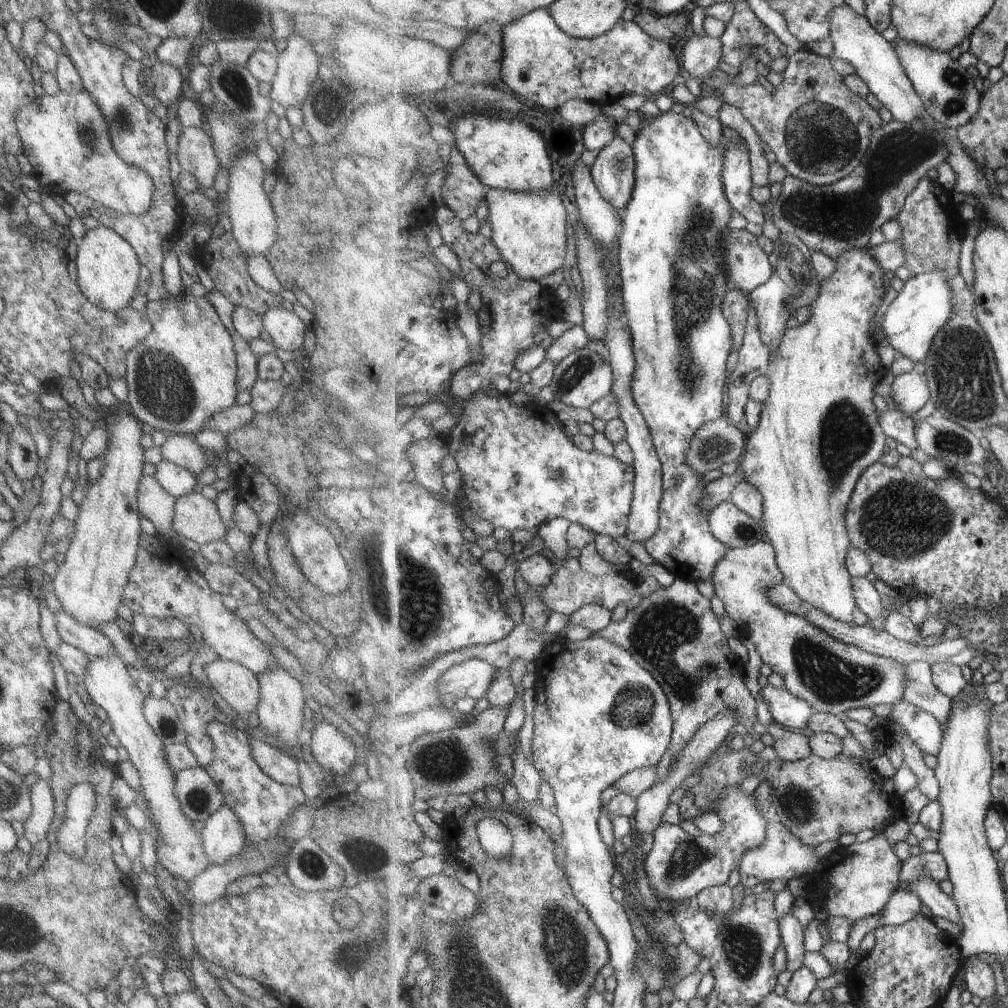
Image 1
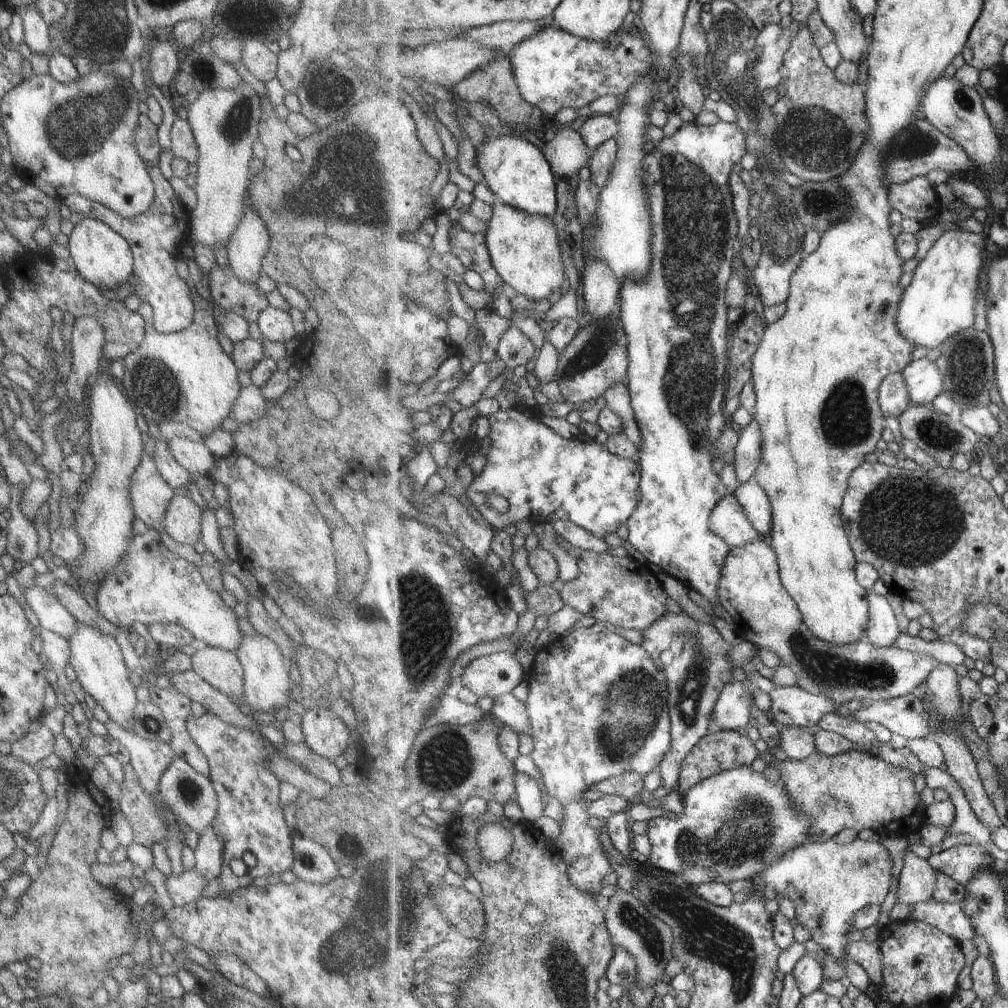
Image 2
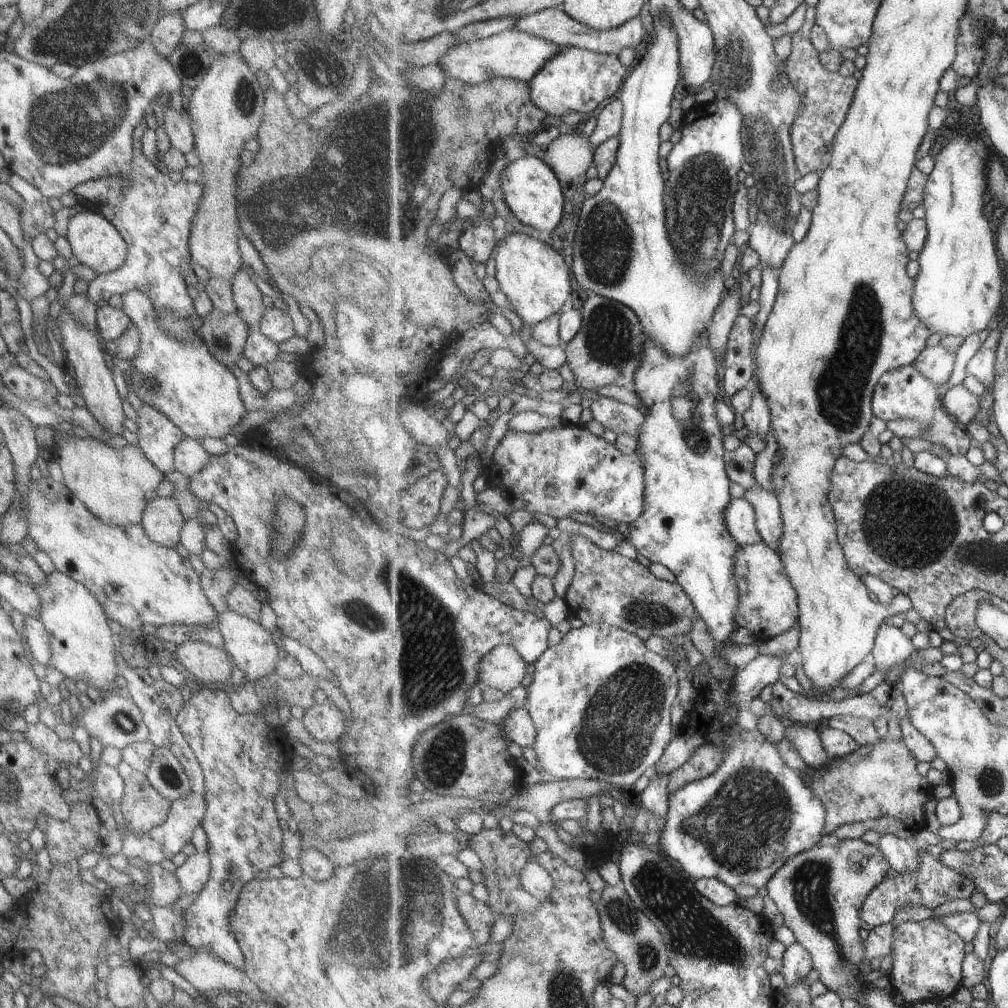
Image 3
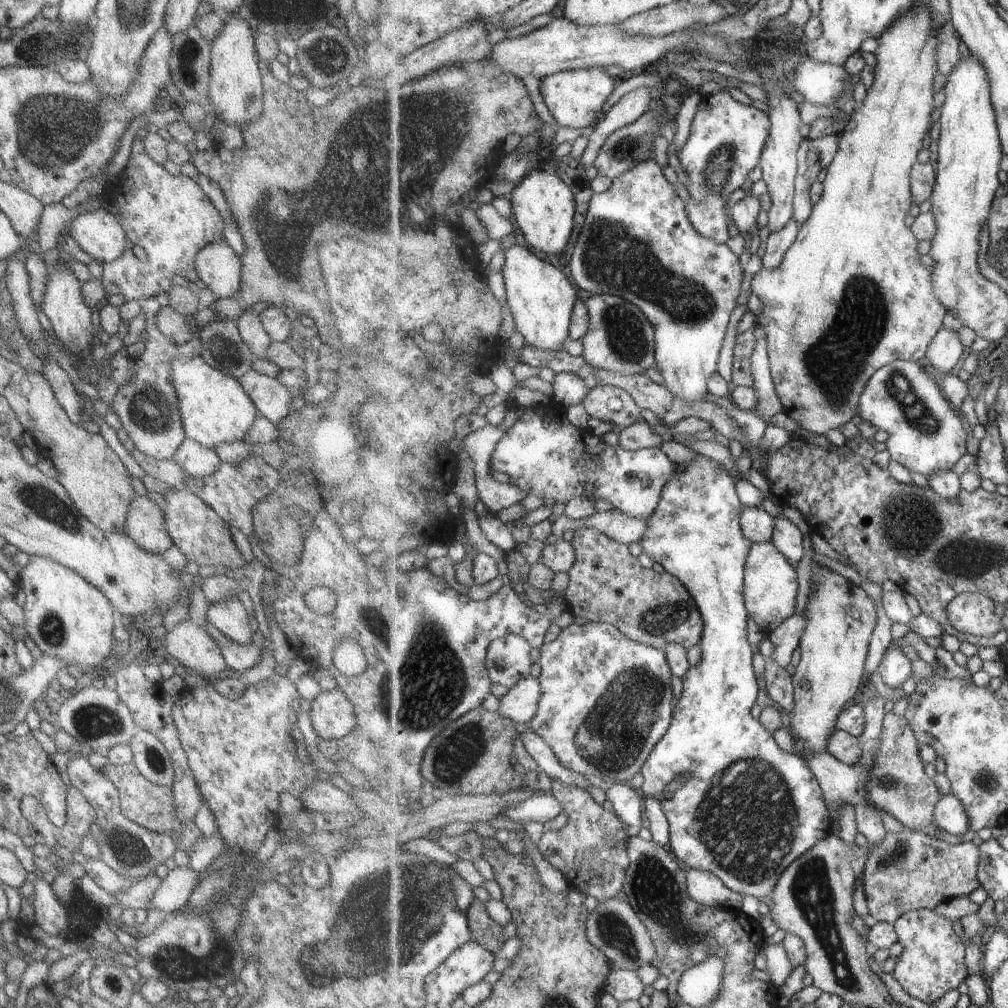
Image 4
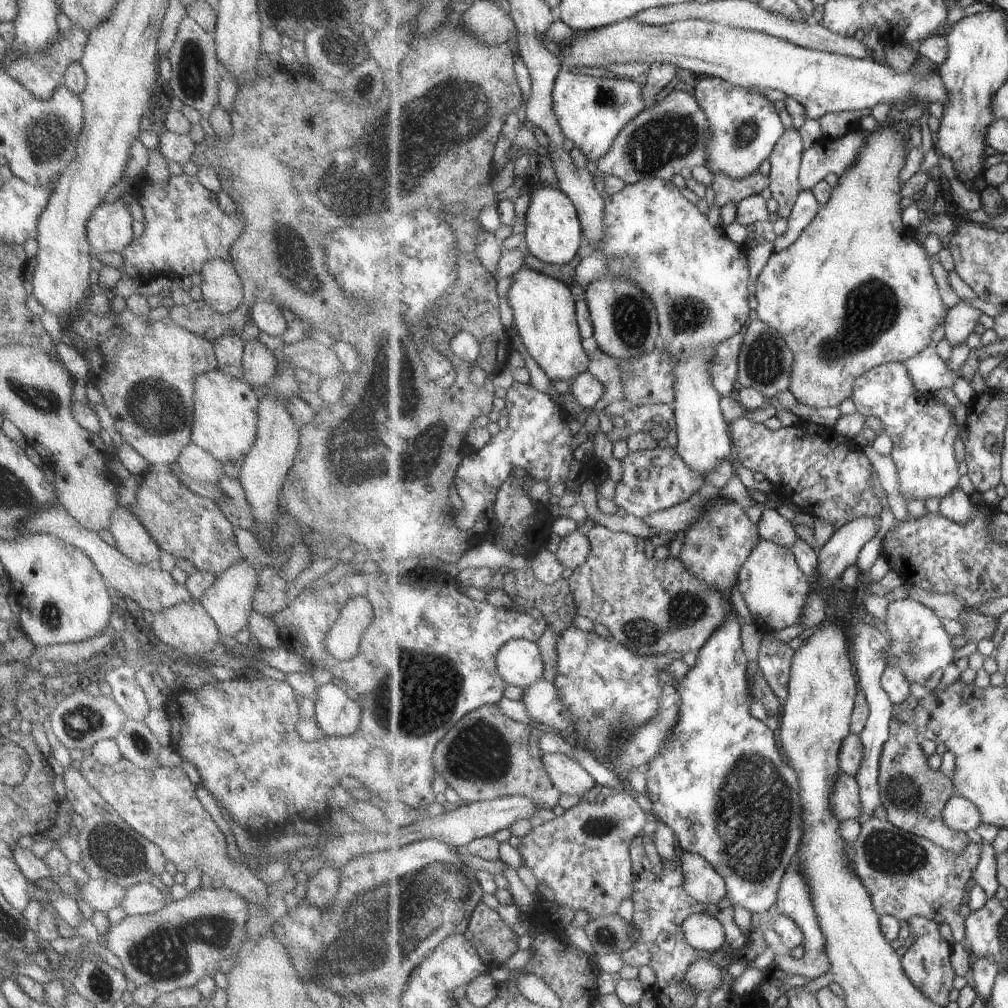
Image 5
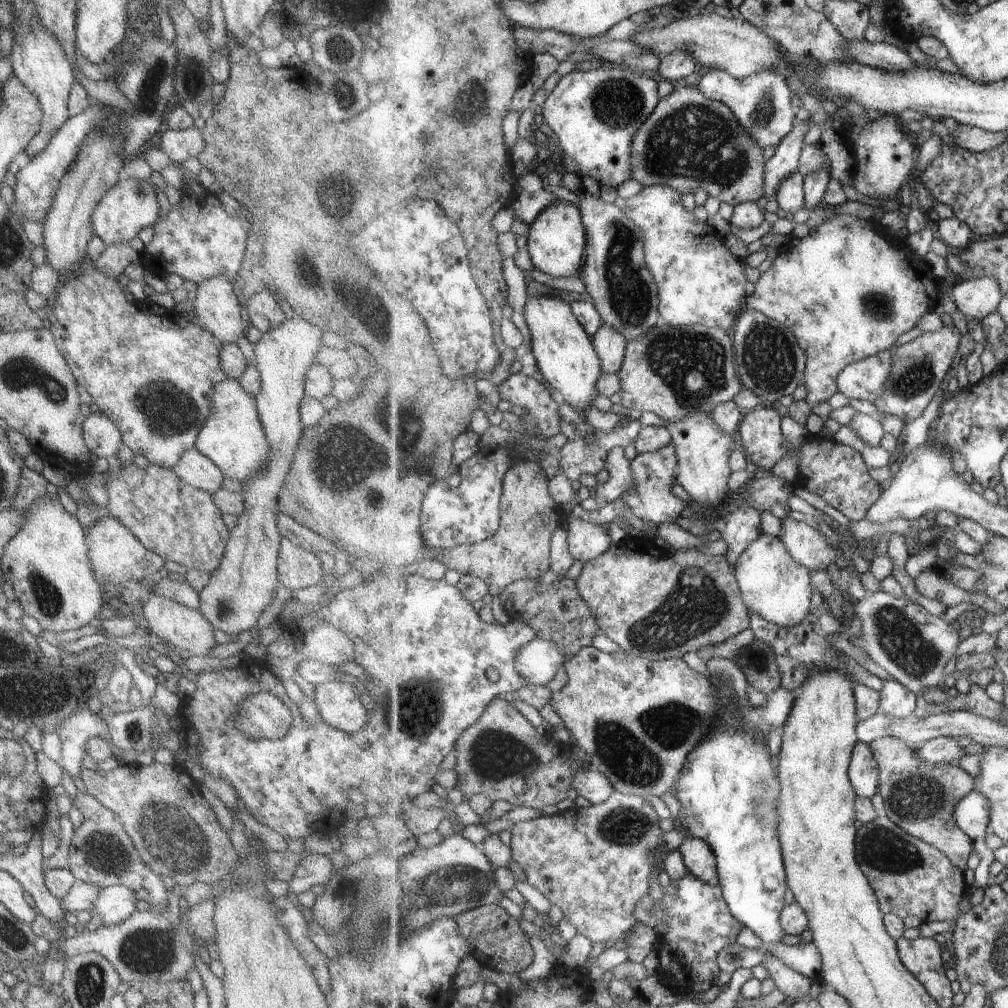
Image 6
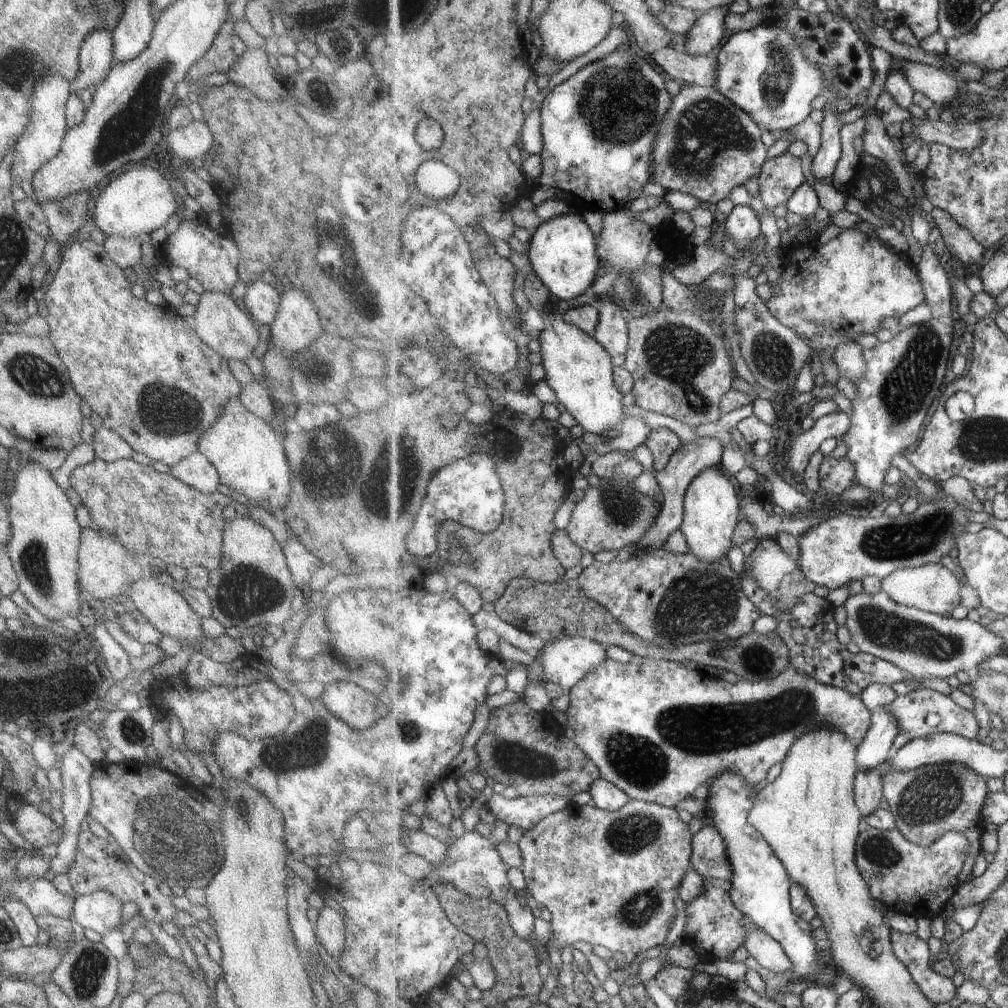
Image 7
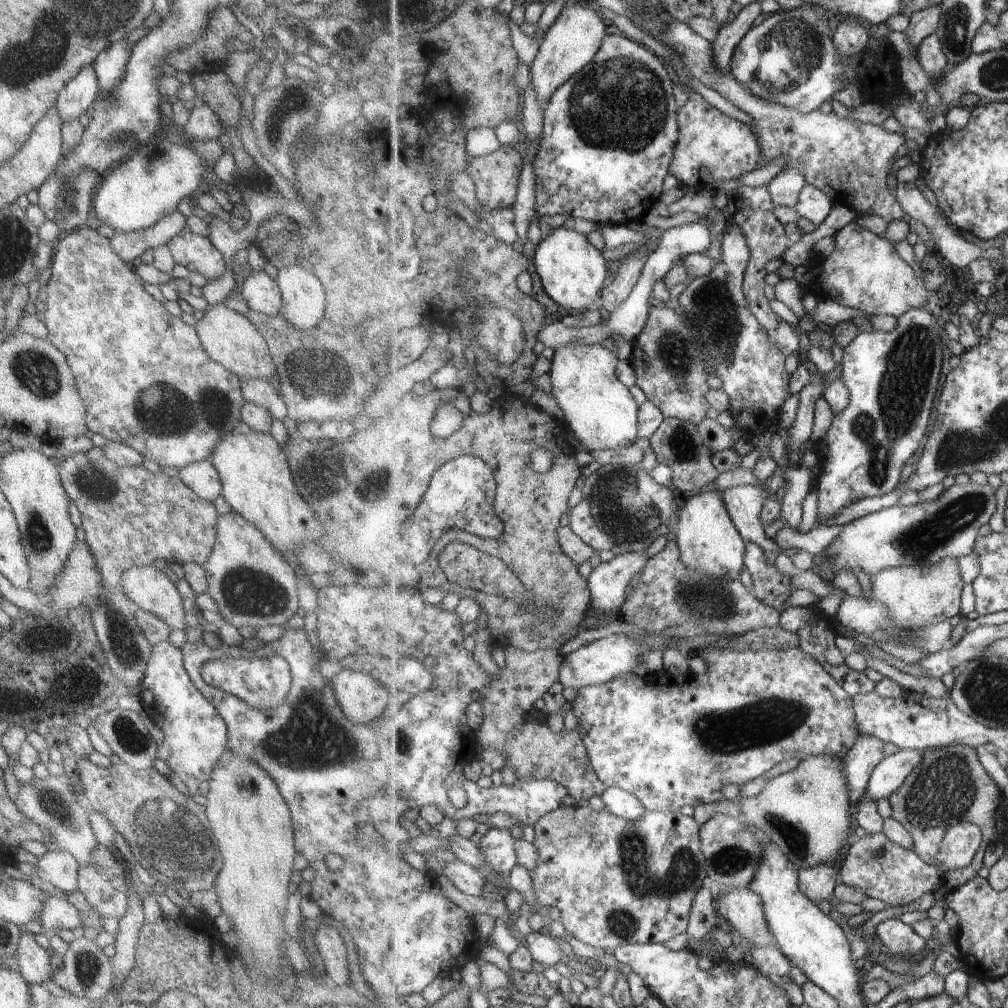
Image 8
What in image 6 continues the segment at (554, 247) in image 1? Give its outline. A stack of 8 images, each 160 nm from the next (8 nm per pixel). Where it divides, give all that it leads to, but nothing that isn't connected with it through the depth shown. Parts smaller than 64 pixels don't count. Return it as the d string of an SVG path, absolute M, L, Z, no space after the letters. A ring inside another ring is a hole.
M528 296L526 305L524 306L524 319L530 335L532 337L532 352L536 358L538 370L544 376L544 379L555 393L571 406L575 412L578 412L583 420L587 420L584 416L584 410L587 407L593 406L591 401L599 392L599 380L603 378L603 362L598 351L595 349L594 340L590 337L589 332L582 323L575 317L569 302L554 298L553 296Z

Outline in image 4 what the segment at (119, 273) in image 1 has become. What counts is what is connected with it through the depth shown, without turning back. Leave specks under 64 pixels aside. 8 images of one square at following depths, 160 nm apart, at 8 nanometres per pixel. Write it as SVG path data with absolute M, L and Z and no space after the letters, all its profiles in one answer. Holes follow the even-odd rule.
M103 207L83 212L69 223L71 238L96 262L112 262L126 246L125 232L117 216Z

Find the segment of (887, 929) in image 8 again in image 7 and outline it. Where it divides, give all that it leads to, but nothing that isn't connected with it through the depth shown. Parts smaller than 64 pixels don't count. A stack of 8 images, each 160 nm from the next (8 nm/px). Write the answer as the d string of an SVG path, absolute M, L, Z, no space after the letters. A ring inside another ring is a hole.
M891 929L891 946L895 956L907 966L923 994L934 1004L949 1003L957 997L951 978L945 978L933 970L935 958L929 952L925 940L917 934L899 932Z

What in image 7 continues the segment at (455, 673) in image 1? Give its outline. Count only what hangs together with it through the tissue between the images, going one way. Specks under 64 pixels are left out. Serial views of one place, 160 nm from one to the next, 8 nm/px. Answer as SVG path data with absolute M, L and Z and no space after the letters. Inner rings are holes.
M582 637L553 640L539 653L547 683L561 684L568 692L595 666L607 660L607 646Z

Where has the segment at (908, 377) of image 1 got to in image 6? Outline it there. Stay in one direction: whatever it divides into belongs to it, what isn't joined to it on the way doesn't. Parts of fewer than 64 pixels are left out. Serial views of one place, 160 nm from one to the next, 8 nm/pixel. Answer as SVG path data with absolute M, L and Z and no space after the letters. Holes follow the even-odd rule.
M983 276L969 281L964 279L955 284L950 299L966 320L977 320L981 323L983 318L997 312L1003 296L1001 284L991 276Z

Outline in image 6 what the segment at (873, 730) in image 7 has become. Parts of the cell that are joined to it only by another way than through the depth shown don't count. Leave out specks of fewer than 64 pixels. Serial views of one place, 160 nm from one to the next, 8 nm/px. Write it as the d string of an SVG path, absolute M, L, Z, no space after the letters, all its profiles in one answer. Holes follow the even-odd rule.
M896 679L884 680L881 692L881 714L905 720L915 714L917 694Z

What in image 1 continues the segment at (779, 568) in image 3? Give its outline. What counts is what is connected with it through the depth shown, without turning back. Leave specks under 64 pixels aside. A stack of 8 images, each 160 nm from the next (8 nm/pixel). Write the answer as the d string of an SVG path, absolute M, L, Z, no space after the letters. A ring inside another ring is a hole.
M761 540L754 546L743 548L738 547L729 550L727 556L723 558L723 560L719 562L719 566L715 568L715 574L713 574L713 578L711 578L710 582L714 586L715 596L717 596L723 602L726 614L731 616L731 618L733 618L733 620L735 620L739 626L746 630L746 636L754 644L756 651L762 659L762 662L769 665L772 671L782 677L784 680L784 687L786 687L787 690L791 692L791 694L795 694L797 698L801 698L801 700L809 702L811 706L815 706L817 713L830 713L834 716L837 716L837 714L841 714L841 712L846 713L851 709L872 708L881 704L896 704L901 700L904 700L905 692L907 690L907 672L905 672L905 663L897 662L897 660L894 660L893 658L887 659L878 655L871 655L869 652L861 650L861 648L858 648L857 646L847 645L845 642L836 640L825 630L814 626L807 618L803 618L803 616L799 616L799 614L793 614L793 612L787 612L787 610L783 610L781 606L773 604L773 600L769 600L769 590L773 590L775 586L779 586L785 582L783 572L779 569L778 566L775 548L771 545L771 542L768 542L767 540Z

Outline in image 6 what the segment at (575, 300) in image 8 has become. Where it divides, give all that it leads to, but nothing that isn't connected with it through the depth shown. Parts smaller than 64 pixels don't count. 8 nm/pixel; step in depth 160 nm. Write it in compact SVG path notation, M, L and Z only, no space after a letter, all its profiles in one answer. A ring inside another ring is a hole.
M561 201L539 214L530 226L526 246L536 269L551 277L579 277L586 261L587 230L576 204Z

